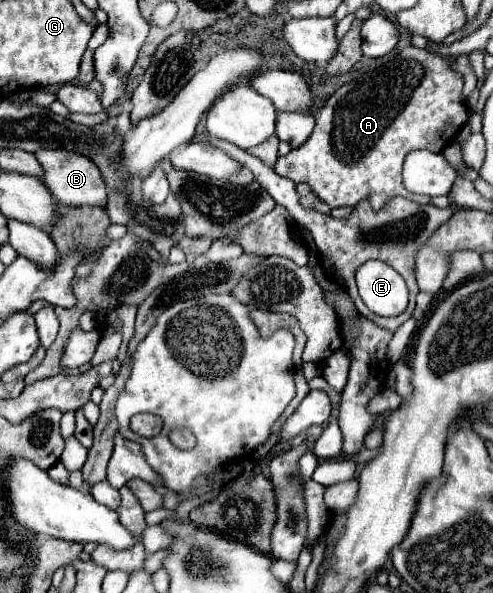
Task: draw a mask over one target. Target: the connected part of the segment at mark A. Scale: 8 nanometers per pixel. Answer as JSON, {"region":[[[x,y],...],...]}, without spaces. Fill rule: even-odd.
{"region":[[[409,45],[381,67],[339,87],[325,107],[319,109],[309,141],[305,141],[299,149],[293,149],[289,155],[279,157],[275,173],[295,183],[307,183],[319,199],[329,203],[329,207],[355,207],[361,199],[369,199],[373,209],[381,209],[385,201],[395,195],[407,197],[415,203],[429,203],[431,197],[415,195],[405,189],[401,181],[401,167],[405,155],[413,149],[427,149],[433,153],[443,151],[457,139],[459,131],[467,123],[469,109],[463,101],[463,75],[453,69],[455,59],[457,57],[443,57]]]}

